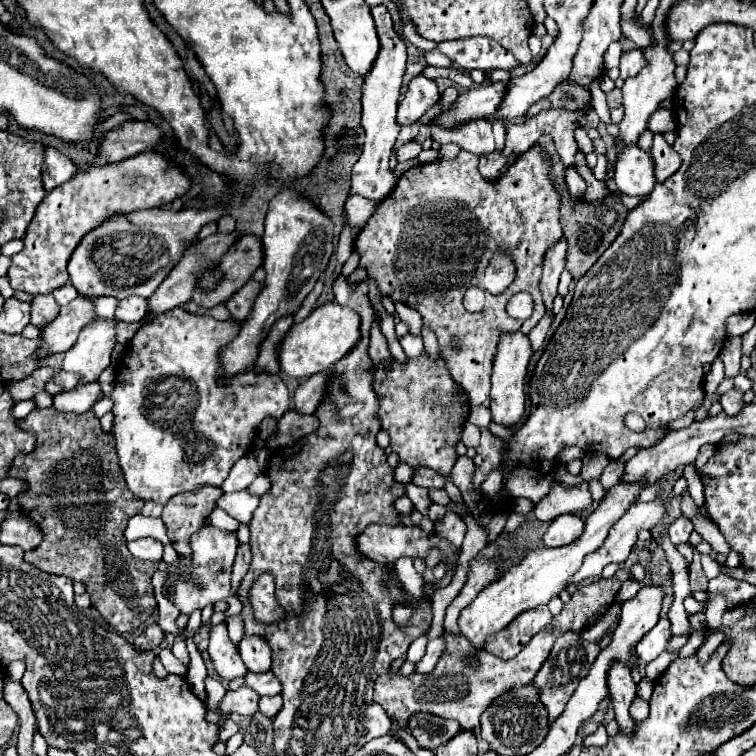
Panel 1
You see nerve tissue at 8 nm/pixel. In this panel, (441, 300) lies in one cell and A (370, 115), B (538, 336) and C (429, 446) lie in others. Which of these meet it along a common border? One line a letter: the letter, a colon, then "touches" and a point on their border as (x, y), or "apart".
A: touches (390, 191)
B: touches (537, 324)
C: touches (455, 380)

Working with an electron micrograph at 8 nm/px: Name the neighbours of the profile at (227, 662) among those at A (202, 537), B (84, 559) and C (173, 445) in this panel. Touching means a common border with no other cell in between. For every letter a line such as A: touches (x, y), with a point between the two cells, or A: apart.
A: apart
B: apart
C: apart

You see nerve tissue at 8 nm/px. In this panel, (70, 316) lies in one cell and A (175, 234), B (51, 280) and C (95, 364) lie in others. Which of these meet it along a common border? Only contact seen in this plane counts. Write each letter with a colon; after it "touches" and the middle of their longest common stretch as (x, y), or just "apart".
A: touches (85, 295)
B: apart
C: touches (79, 334)

